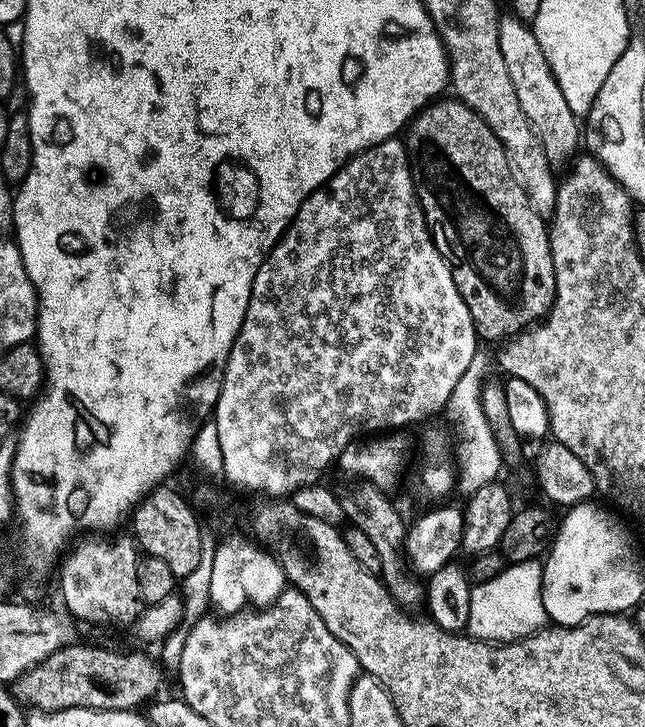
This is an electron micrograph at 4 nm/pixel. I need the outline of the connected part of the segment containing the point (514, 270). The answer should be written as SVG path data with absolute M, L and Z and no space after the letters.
M444 99L429 103L414 120L416 137L411 147L414 149L414 164L416 160L416 197L424 209L424 218L436 248L452 269L454 286L458 286L458 294L462 294L470 310L479 339L503 341L521 330L531 329L552 310L556 271L552 261L550 228L545 217L530 206L506 162L506 150L502 150L502 142L498 142L494 130L490 130L480 115L461 100Z

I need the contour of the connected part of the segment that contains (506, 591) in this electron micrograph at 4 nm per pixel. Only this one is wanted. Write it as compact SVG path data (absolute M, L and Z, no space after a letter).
M539 559L527 560L521 564L508 564L493 580L484 584L488 597L484 600L484 620L469 620L467 635L489 642L511 642L535 636L545 627L548 615L544 609L543 567Z

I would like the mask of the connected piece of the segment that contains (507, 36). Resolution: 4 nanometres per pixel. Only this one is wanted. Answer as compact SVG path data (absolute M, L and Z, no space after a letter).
M504 18L500 22L500 45L502 56L506 58L506 70L510 70L510 82L514 82L514 90L518 94L518 106L522 106L522 114L526 114L526 118L531 122L548 163L559 166L559 164L566 163L568 159L571 161L577 155L576 147L581 147L582 128L581 125L576 125L579 124L578 117L570 110L570 106L566 106L566 98L562 98L562 90L558 90L558 82L538 46L536 33L532 31L531 27L515 18Z

